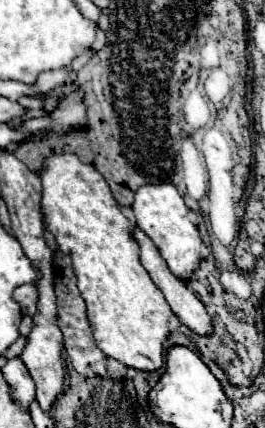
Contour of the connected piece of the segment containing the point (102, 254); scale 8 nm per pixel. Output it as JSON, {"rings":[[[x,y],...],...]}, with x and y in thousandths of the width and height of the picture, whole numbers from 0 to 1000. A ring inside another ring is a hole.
{"rings":[[[200,360],[162,374],[155,411],[155,500],[177,542],[208,551],[223,584],[268,598],[291,668],[313,701],[328,706],[328,743],[358,780],[374,818],[517,864],[592,864],[615,855],[615,799],[638,785],[630,752],[653,738],[630,701],[562,650],[555,631],[525,612],[525,575],[494,561],[502,523],[464,505],[434,472],[396,416],[358,397],[351,383],[321,383],[283,360]]]}

